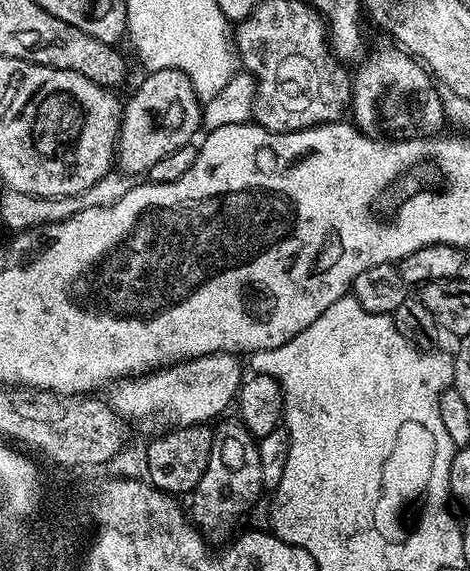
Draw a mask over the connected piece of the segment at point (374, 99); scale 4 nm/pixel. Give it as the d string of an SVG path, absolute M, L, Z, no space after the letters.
M402 48L393 49L371 53L353 71L353 125L375 136L430 136L441 131L444 117L439 87L430 86L431 75L417 57Z

